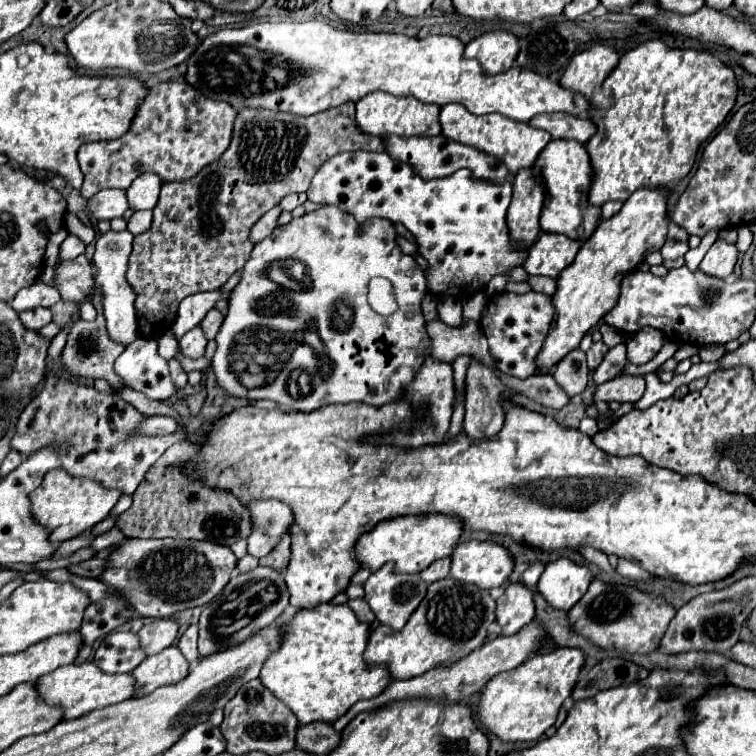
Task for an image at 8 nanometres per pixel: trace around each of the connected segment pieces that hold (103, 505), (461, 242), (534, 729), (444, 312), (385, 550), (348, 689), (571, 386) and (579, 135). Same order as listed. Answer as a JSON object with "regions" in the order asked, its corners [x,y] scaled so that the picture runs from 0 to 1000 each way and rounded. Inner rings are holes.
{"regions":[[[[69,620],[58,628],[50,647],[40,652],[42,681],[45,687],[66,700],[66,718],[82,718],[87,713],[103,710],[106,705],[122,700],[127,692],[146,681],[146,673],[153,668],[159,649],[138,647],[132,639],[111,631],[98,631],[87,620]]],[[[468,200],[468,202],[447,202],[444,208],[434,210],[413,237],[407,250],[407,266],[421,271],[444,271],[455,279],[463,279],[476,295],[489,287],[505,287],[519,295],[532,295],[553,319],[556,337],[566,343],[569,356],[563,358],[566,382],[571,390],[601,390],[611,397],[619,396],[624,388],[635,385],[653,364],[672,361],[677,353],[690,351],[696,340],[696,329],[683,332],[672,316],[669,300],[669,276],[677,258],[677,242],[653,245],[648,239],[630,237],[622,231],[619,224],[608,224],[593,234],[582,237],[556,237],[548,231],[550,226],[526,210],[519,210],[511,200],[508,202],[489,202],[489,200]]],[[[738,856],[722,866],[706,866],[688,882],[667,888],[648,898],[635,914],[632,951],[664,980],[709,980],[735,954],[735,943],[749,922],[754,922],[762,896],[772,880],[767,858]]],[[[582,396],[579,398],[579,419],[590,427],[590,430],[608,430],[611,425],[614,425],[614,419],[611,419],[611,403],[608,403],[608,398],[603,398],[603,396]]],[[[532,681],[503,689],[492,702],[484,702],[471,716],[471,739],[489,755],[500,755],[511,745],[521,745],[524,758],[553,758],[571,742],[598,734],[606,710],[611,708],[611,692],[603,684],[590,681]]],[[[423,798],[413,806],[397,806],[384,821],[376,821],[370,827],[370,856],[360,861],[357,869],[349,874],[341,898],[349,903],[349,909],[354,909],[354,914],[365,919],[365,925],[376,927],[376,933],[394,948],[397,959],[413,954],[442,956],[468,930],[503,919],[508,909],[516,903],[516,890],[508,882],[487,882],[481,877],[479,864],[484,848],[487,848],[487,827],[474,824],[468,808],[458,798],[455,800]]],[[[770,462],[754,464],[730,493],[738,512],[751,522],[767,522],[778,507],[778,485],[775,485],[775,470]]],[[[746,149],[709,152],[709,157],[701,157],[701,165],[709,171],[722,171],[730,184],[759,184],[767,189],[775,189],[788,176],[788,168],[778,155],[759,155]]]]}

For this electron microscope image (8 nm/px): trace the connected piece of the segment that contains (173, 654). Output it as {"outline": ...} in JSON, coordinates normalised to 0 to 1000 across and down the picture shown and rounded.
{"outline":[[[233,853],[220,856],[209,866],[193,869],[175,888],[175,893],[180,898],[177,925],[185,919],[201,917],[206,909],[217,909],[217,906],[228,906],[233,901],[241,901],[249,893],[249,888],[251,888],[249,874],[243,872],[243,866],[238,864],[238,858]]]}

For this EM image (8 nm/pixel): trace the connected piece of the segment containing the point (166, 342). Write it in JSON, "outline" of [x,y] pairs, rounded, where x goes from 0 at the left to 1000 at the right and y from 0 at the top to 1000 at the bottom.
{"outline":[[[220,438],[209,448],[209,470],[217,475],[228,475],[228,472],[233,472],[233,467],[235,467],[235,451],[228,438]]]}

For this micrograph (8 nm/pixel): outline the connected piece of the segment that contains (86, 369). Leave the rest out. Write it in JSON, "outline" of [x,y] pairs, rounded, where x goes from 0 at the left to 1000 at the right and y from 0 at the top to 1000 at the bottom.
{"outline":[[[130,414],[127,425],[101,425],[98,433],[90,440],[90,451],[87,459],[82,464],[82,485],[98,496],[98,499],[108,499],[108,501],[140,501],[148,512],[161,512],[164,507],[156,501],[156,496],[151,493],[151,475],[164,464],[164,456],[159,454],[148,454],[143,440],[140,440],[140,427],[138,419]]]}

